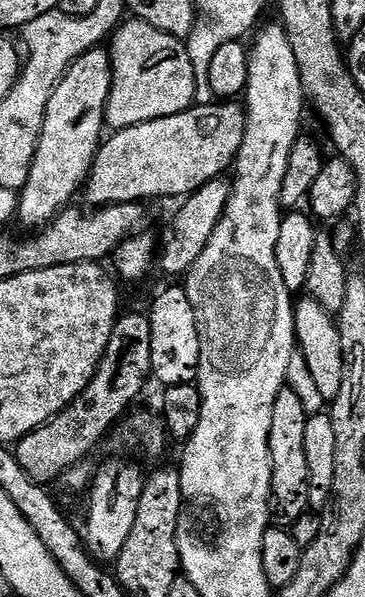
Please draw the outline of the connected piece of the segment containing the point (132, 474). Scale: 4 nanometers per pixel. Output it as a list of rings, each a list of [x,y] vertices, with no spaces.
[[[113,460],[110,464],[95,472],[95,479],[88,489],[89,495],[89,536],[87,532],[87,547],[94,560],[98,562],[113,562],[121,555],[123,546],[127,546],[127,538],[131,534],[131,526],[135,526],[135,510],[139,510],[139,498],[143,494],[146,477],[133,464],[124,464],[121,460]]]

